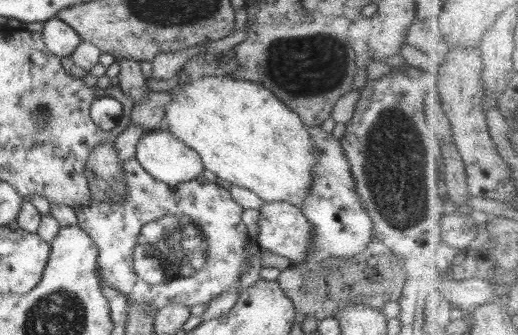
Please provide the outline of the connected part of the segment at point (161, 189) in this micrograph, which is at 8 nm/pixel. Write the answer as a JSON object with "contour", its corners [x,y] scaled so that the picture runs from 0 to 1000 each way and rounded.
{"contour":[[[261,469],[237,484],[237,522],[241,567],[239,576],[230,579],[222,597],[214,603],[178,600],[170,615],[143,624],[151,648],[149,675],[164,687],[162,693],[187,734],[191,758],[187,821],[191,821],[197,848],[205,842],[218,860],[234,869],[245,890],[249,907],[257,899],[266,919],[301,931],[301,925],[315,922],[315,913],[322,907],[361,907],[367,916],[390,907],[400,910],[411,893],[417,893],[423,881],[442,866],[442,857],[446,857],[454,839],[465,836],[465,818],[469,818],[473,797],[477,797],[475,776],[481,776],[471,758],[471,743],[481,710],[477,681],[467,663],[469,624],[454,597],[448,597],[442,567],[434,567],[434,561],[421,555],[415,543],[403,543],[403,537],[390,528],[363,543],[349,543],[334,558],[324,555],[315,543],[303,540],[292,519],[286,519]]]}

